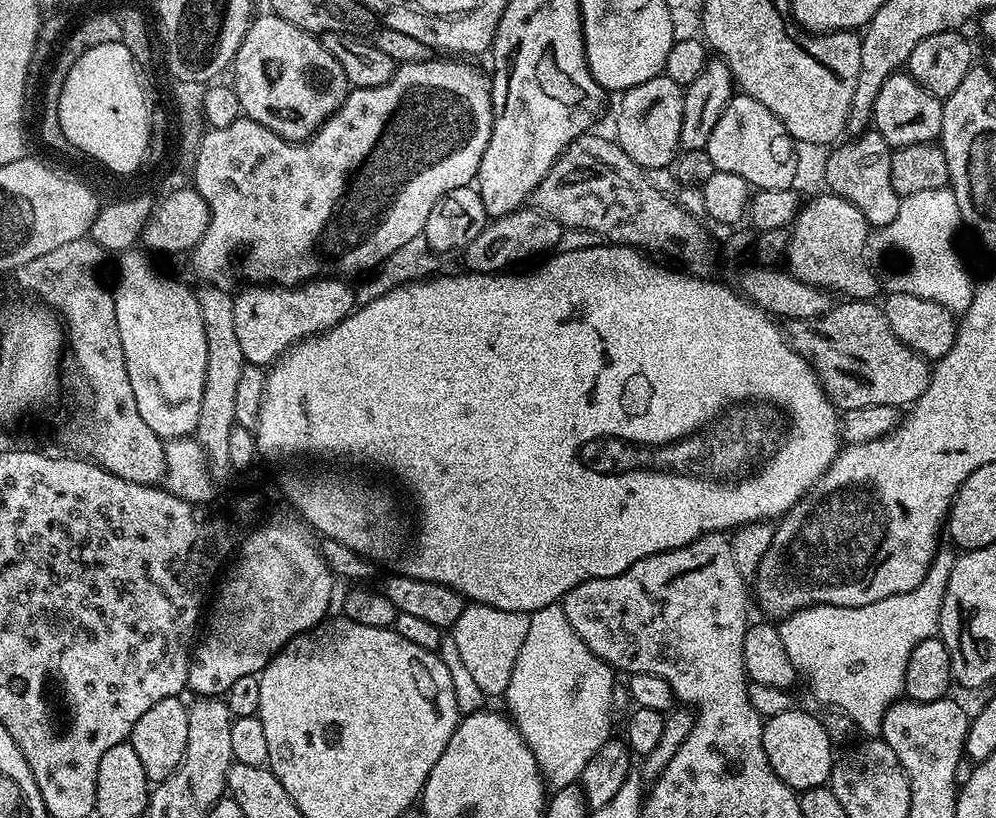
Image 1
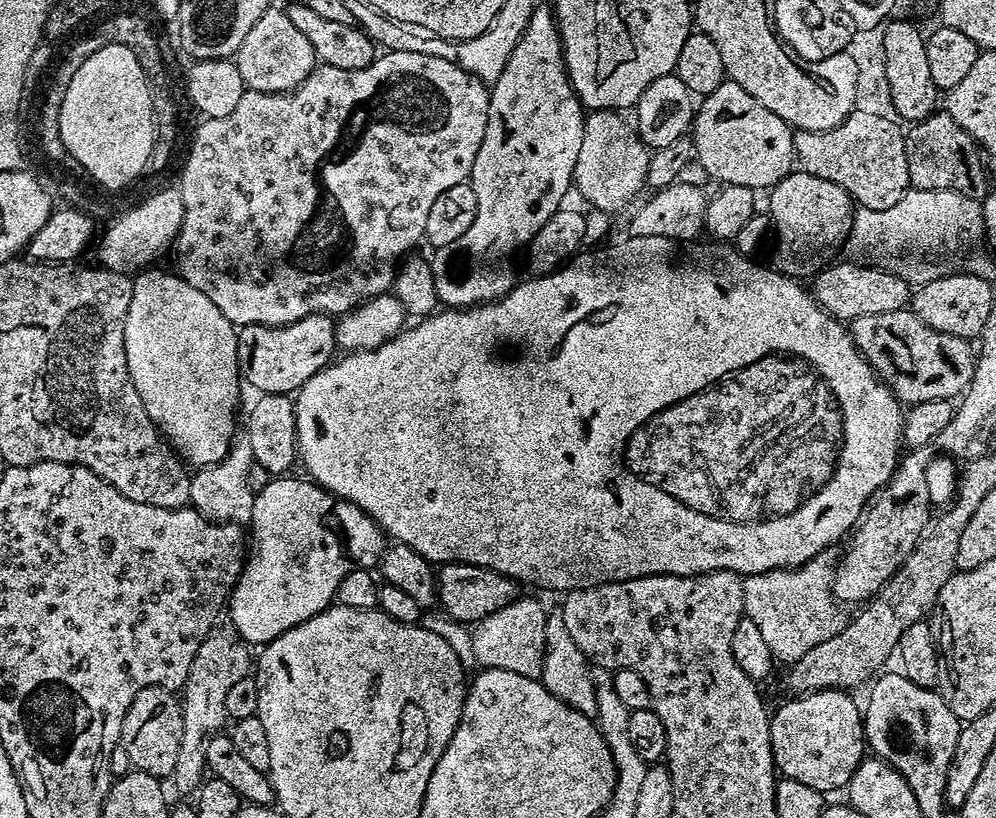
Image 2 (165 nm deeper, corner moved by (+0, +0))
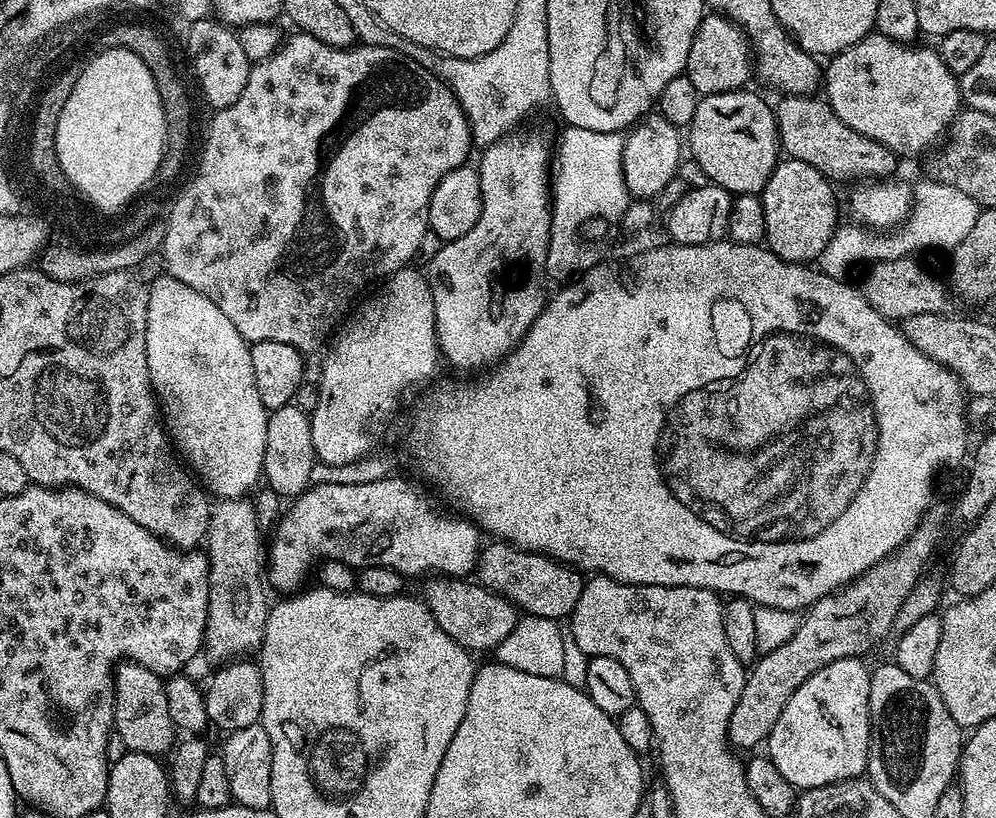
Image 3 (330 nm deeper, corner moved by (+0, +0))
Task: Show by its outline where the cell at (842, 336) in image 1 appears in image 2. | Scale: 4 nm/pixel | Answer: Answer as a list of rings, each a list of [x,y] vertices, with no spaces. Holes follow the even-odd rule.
[[[911,310],[863,316],[851,321],[850,331],[856,349],[901,405],[951,401],[972,383],[977,358],[973,345],[957,336],[930,330]]]

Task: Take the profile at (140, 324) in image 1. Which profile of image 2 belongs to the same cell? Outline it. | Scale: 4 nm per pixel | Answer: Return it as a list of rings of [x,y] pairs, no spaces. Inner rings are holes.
[[[144,270],[132,280],[132,297],[130,298],[130,310],[126,314],[126,330],[124,331],[124,345],[126,346],[126,362],[130,370],[130,378],[134,382],[134,390],[138,390],[138,398],[142,398],[142,406],[146,406],[146,414],[156,423],[160,429],[160,435],[172,445],[177,456],[192,466],[207,466],[217,464],[228,452],[232,444],[232,438],[238,431],[236,425],[236,407],[240,404],[240,364],[236,360],[236,333],[237,329],[224,317],[222,310],[202,294],[202,290],[194,290],[178,274],[172,276],[168,272],[152,272],[156,270]]]

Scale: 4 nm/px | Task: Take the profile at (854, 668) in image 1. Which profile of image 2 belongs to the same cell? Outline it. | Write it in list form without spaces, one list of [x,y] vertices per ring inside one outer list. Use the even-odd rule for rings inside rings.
[[[801,566],[795,570],[775,568],[743,577],[744,614],[758,626],[762,638],[770,646],[773,657],[781,665],[793,664],[806,650],[814,650],[818,642],[834,638],[845,628],[850,619],[844,613],[835,596],[832,585],[820,572],[811,572],[811,567]]]

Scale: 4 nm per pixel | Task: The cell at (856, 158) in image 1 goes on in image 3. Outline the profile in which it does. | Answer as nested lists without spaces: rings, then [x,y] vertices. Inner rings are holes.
[[[787,94],[781,95],[779,98],[780,101],[775,101],[774,111],[776,129],[780,135],[780,146],[785,157],[806,162],[806,166],[814,166],[814,170],[818,170],[833,182],[839,182],[839,180],[864,182],[869,178],[888,178],[895,173],[892,171],[895,170],[896,163],[898,163],[896,153],[891,152],[886,146],[882,146],[882,142],[878,142],[874,138],[866,138],[862,134],[858,134],[858,130],[850,130],[850,126],[846,126],[846,122],[842,122],[842,118],[838,118],[838,114],[834,114],[827,99],[816,100],[815,95],[789,96]]]

